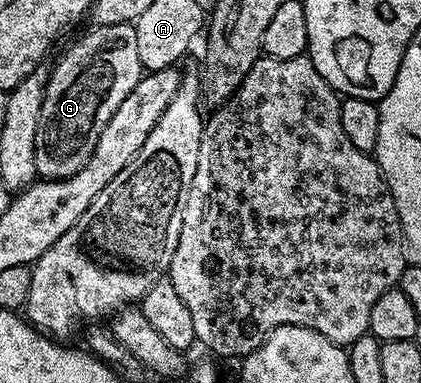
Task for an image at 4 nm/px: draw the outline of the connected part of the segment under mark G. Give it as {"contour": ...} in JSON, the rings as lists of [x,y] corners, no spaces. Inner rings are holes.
{"contour":[[[133,24],[93,26],[66,48],[65,55],[48,71],[35,128],[35,168],[42,179],[71,177],[82,168],[99,140],[99,132],[107,128],[107,120],[139,84],[142,73]]]}

